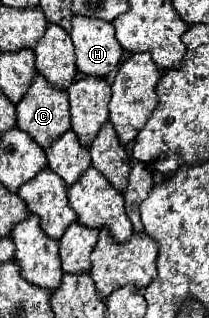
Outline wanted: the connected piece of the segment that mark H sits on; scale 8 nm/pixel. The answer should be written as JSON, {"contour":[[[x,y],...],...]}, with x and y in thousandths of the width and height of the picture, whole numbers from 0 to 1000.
{"contour":[[[354,53],[335,116],[364,148],[364,211],[402,236],[517,242],[565,211],[593,160],[555,129],[526,72],[431,53]]]}

